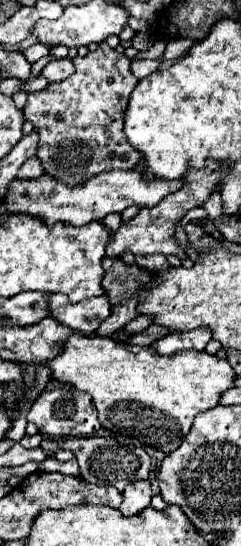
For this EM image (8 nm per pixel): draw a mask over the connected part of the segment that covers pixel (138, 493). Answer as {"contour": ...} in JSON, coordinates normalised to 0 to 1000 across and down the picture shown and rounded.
{"contour":[[[568,881],[552,888],[527,888],[510,899],[510,921],[494,929],[494,936],[535,947],[560,943],[577,936],[593,936],[602,929],[618,929],[627,921],[627,885],[618,881]]]}

